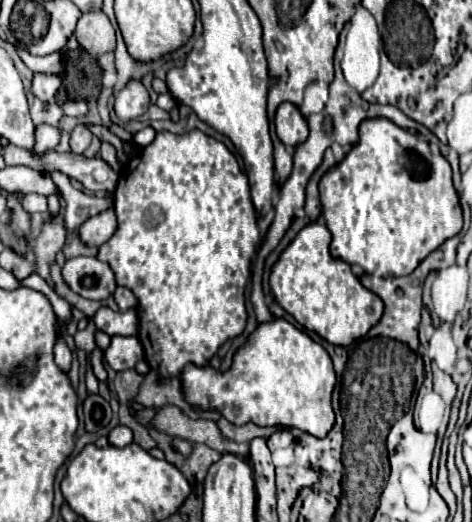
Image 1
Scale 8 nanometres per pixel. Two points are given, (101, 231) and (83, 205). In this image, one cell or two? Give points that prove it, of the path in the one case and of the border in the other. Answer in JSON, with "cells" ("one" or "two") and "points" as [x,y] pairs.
{"cells":"two","points":[[77,232],[77,229],[86,220],[88,220],[88,218],[91,218],[92,216],[97,216],[100,212],[103,212],[104,210],[113,207]]}

